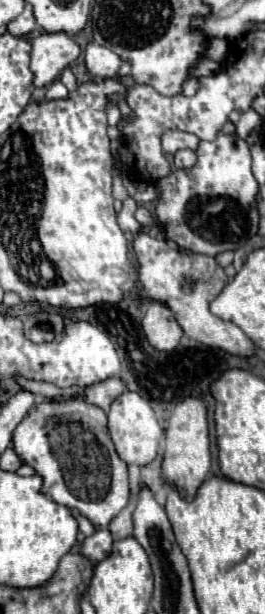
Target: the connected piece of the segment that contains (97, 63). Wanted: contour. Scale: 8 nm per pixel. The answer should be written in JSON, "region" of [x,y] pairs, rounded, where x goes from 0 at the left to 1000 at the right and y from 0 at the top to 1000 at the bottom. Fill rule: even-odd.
{"region":[[[336,72],[321,78],[321,111],[351,127],[426,127],[457,107],[457,94],[396,75]]]}

